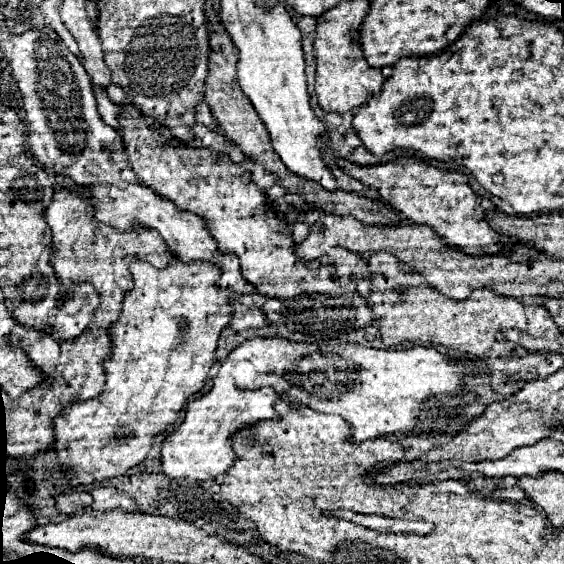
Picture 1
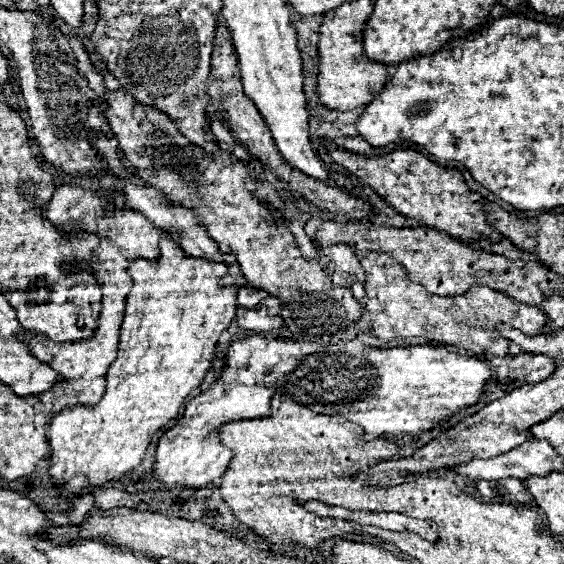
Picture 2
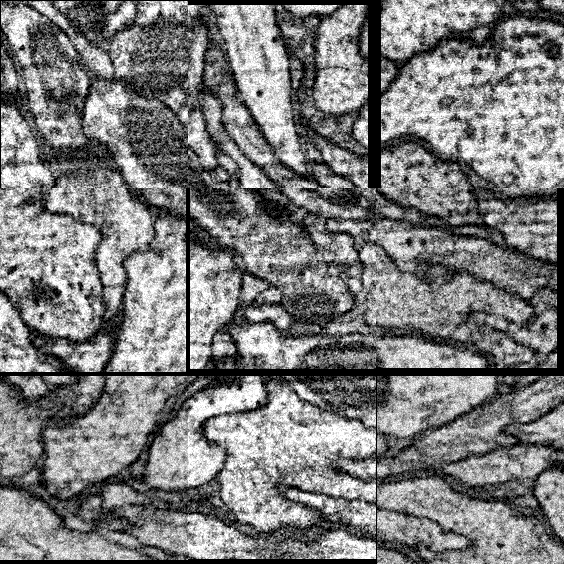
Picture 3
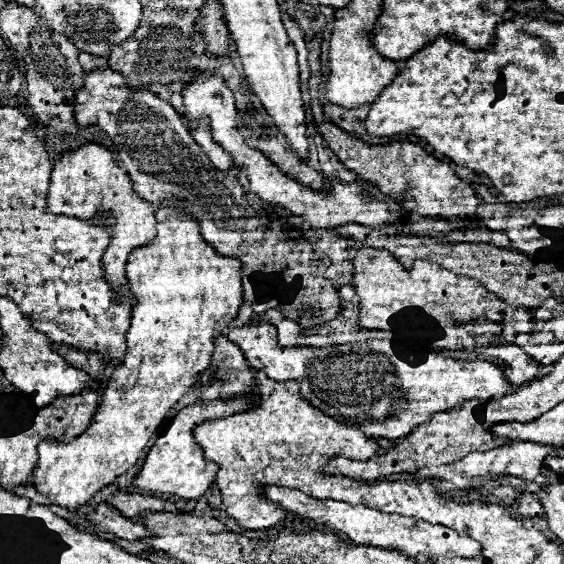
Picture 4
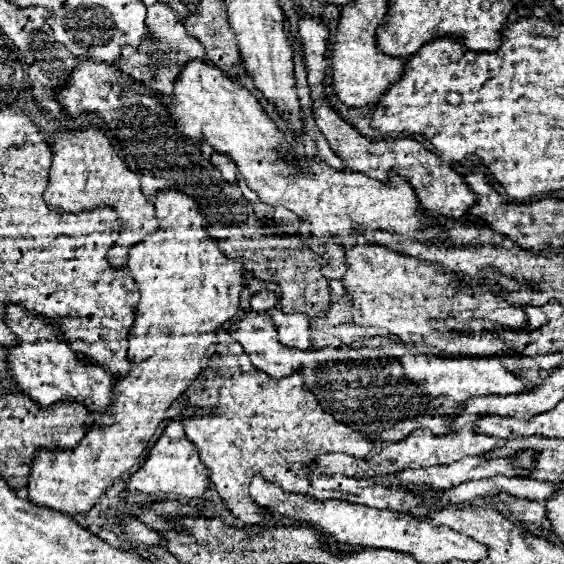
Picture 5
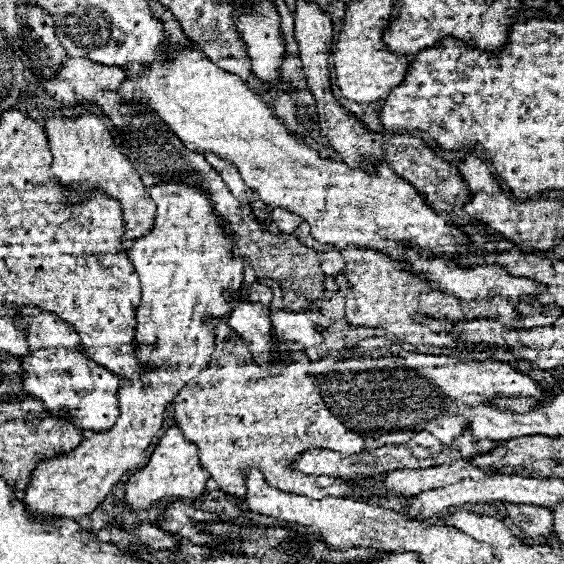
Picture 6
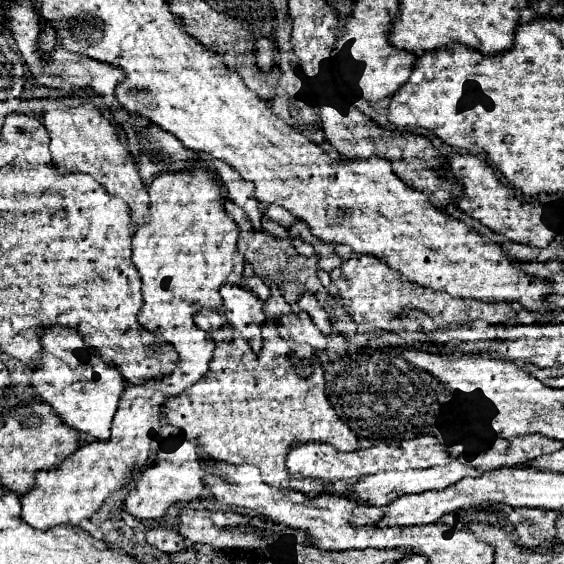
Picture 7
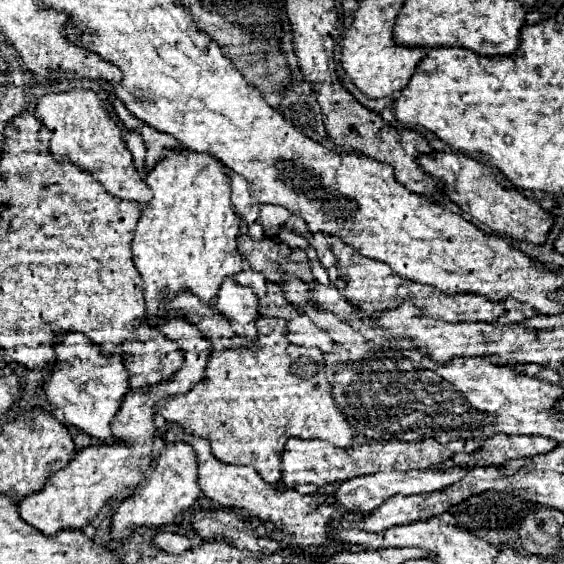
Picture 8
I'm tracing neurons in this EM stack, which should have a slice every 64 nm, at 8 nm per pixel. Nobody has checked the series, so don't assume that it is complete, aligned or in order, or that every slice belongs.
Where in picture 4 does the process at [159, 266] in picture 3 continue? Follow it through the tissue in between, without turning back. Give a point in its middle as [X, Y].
[185, 295]

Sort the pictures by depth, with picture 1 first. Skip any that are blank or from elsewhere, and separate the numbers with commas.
1, 2, 3, 4, 5, 6, 7, 8

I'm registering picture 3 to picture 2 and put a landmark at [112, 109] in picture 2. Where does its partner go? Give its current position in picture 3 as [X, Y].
[113, 109]

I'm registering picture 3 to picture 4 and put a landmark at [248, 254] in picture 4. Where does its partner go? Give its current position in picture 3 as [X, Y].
[249, 247]

